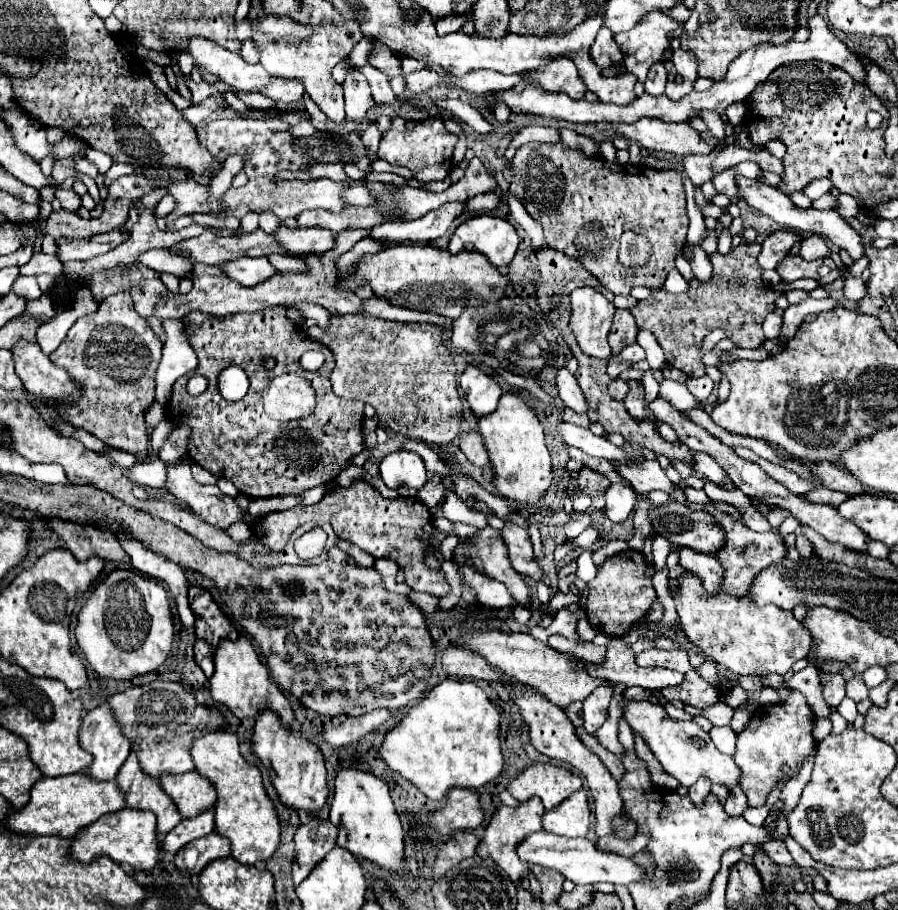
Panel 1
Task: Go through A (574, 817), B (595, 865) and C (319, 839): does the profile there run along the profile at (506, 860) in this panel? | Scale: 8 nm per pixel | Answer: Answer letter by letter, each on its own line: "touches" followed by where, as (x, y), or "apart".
A: touches (542, 819)
B: touches (519, 845)
C: apart

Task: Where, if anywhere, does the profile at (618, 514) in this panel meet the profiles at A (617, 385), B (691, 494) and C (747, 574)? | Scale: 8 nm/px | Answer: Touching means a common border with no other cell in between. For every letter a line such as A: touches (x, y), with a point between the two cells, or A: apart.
A: apart
B: apart
C: apart

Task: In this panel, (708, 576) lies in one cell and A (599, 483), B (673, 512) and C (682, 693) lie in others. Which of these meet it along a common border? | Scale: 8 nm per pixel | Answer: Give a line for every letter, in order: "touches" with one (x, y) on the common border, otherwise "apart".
A: apart
B: touches (696, 551)
C: apart

